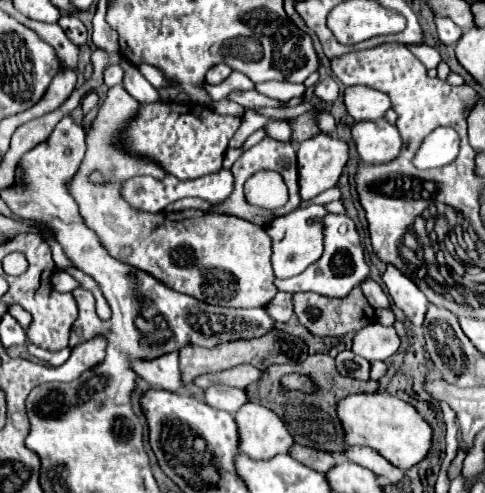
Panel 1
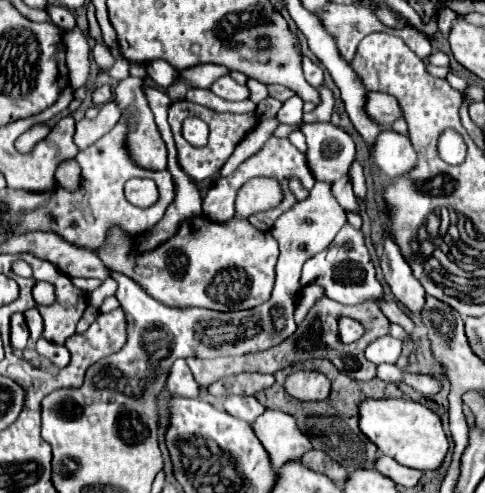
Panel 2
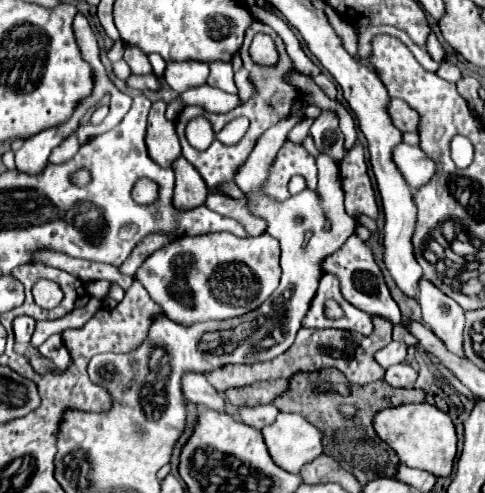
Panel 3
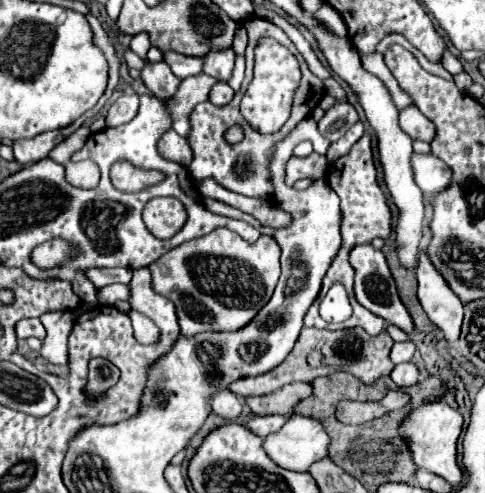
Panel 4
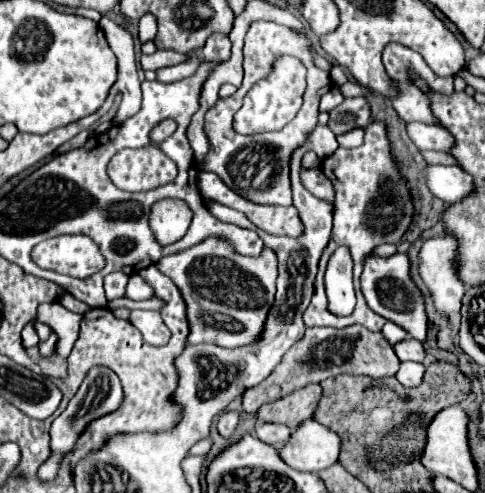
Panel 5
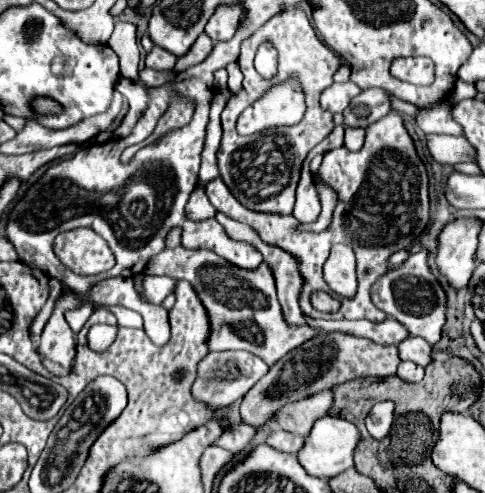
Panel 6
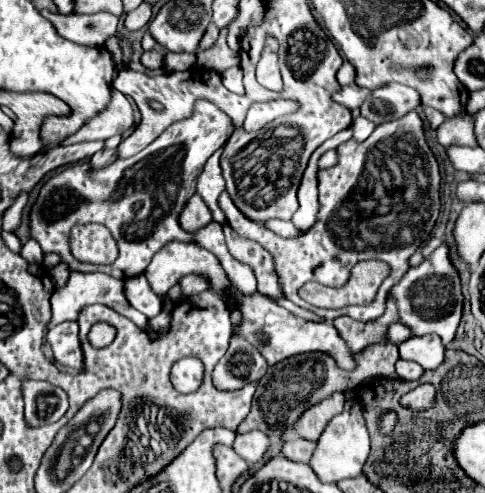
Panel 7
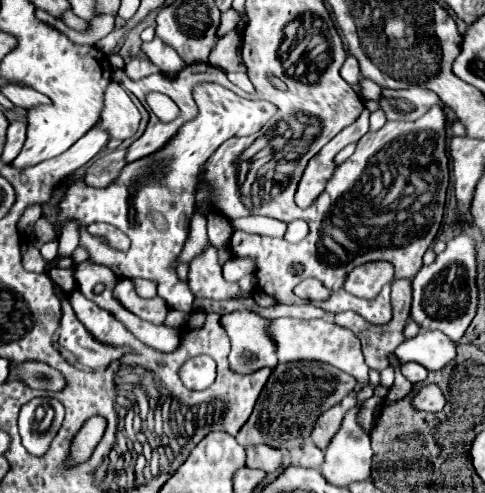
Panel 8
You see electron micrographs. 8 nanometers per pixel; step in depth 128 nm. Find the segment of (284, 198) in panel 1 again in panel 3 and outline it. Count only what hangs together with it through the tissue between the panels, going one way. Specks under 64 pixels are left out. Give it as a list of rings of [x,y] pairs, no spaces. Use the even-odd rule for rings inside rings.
[[[70,136],[70,138],[64,140],[64,144],[60,144],[60,146],[52,152],[50,162],[52,162],[52,164],[62,164],[62,162],[70,160],[74,154],[76,154],[76,138]],[[228,232],[178,236],[164,248],[150,254],[136,272],[136,280],[148,290],[150,298],[164,310],[164,314],[178,324],[194,324],[202,320],[226,320],[256,310],[276,290],[280,280],[280,246],[268,234],[256,238],[240,238]]]

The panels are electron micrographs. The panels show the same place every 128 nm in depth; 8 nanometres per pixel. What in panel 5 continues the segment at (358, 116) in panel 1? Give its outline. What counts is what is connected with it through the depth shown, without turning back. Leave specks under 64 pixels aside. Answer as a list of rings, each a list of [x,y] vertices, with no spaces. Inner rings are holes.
[[[408,122],[406,130],[418,150],[448,152],[448,148],[452,148],[452,134],[446,128],[442,128],[440,124]]]

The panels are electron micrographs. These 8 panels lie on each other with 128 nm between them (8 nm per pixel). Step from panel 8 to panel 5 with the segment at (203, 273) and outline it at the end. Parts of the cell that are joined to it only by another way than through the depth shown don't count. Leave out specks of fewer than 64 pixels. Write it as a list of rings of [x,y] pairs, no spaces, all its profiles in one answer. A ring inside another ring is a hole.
[[[132,274],[130,282],[126,286],[126,298],[130,298],[130,300],[148,300],[148,298],[152,298],[152,288],[148,288],[148,284],[144,284],[138,274]]]

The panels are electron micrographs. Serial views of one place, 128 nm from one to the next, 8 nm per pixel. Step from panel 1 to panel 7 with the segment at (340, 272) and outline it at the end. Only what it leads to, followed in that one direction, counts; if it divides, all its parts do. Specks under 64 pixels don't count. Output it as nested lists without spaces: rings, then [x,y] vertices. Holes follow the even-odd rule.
[[[446,244],[436,248],[430,256],[426,256],[420,266],[408,268],[404,278],[392,286],[388,296],[398,306],[400,322],[408,326],[414,336],[438,334],[444,344],[448,344],[454,338],[456,326],[462,318],[462,292],[460,278],[456,270],[450,266]]]

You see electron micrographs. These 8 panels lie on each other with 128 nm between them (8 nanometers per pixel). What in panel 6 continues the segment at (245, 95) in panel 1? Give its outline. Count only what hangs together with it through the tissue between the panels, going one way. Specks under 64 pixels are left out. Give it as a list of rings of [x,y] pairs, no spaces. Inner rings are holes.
[[[220,6],[214,16],[206,24],[206,34],[214,42],[226,42],[234,36],[240,20],[240,8],[236,6]]]

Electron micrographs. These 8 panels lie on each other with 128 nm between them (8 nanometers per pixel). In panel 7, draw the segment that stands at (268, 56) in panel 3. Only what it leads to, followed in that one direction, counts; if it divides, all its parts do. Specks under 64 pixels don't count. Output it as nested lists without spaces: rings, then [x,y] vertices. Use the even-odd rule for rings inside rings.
[[[272,100],[272,102],[252,104],[247,111],[243,128],[247,132],[257,132],[268,125],[268,122],[286,114],[294,114],[296,110],[298,110],[298,102],[294,100]]]

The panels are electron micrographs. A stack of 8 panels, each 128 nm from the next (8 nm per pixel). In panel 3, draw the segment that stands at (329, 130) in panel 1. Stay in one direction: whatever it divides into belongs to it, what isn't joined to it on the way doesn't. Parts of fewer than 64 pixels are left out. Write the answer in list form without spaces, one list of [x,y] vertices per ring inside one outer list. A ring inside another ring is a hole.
[[[320,74],[320,76],[316,76],[316,78],[314,78],[314,82],[324,90],[324,94],[326,94],[328,98],[336,98],[336,84],[334,84],[328,76]],[[306,118],[306,120],[298,122],[298,124],[288,132],[288,140],[290,140],[290,142],[294,142],[294,144],[300,144],[300,142],[308,136],[308,128],[310,128],[310,124],[312,124],[312,122],[314,122],[312,118]]]

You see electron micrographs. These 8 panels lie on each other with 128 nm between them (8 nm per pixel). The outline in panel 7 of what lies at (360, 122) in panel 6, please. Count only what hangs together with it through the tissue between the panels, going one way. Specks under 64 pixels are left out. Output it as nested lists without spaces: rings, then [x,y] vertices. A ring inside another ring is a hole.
[[[386,84],[370,92],[370,96],[360,106],[360,116],[368,118],[374,124],[396,120],[406,112],[420,106],[420,96],[416,90],[402,84]]]

